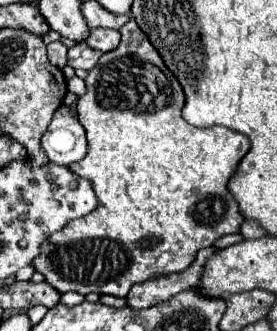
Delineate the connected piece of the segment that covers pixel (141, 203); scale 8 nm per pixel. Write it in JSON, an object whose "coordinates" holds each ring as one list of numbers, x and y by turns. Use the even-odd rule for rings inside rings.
{"coordinates":[[135,20,121,26,119,32,121,44,115,50,105,52,85,78,87,94,77,100,77,108,79,122,87,132,89,150,83,160,69,166,75,174,93,182,101,204,91,214,73,220,71,226,51,234,51,238,43,242,41,254,33,260,35,270,61,294,97,292,127,296,133,284,155,278,155,274,181,272,201,248,213,246,225,234,239,232,239,226,243,224,243,214,227,184,243,156,249,152,249,138,223,126,195,128,183,120,183,88,149,38],[153,68,159,68,165,74,165,80,159,80,153,74]]}

